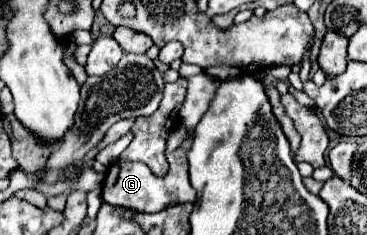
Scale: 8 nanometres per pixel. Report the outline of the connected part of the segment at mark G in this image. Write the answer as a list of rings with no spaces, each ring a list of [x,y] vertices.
[[[176,148],[170,152],[170,170],[164,178],[154,176],[146,164],[140,162],[114,162],[108,168],[106,182],[102,188],[102,198],[110,204],[126,206],[136,212],[160,212],[168,206],[174,204],[184,204],[184,202],[196,202],[196,190],[192,190],[188,182],[188,158],[186,158],[184,148]]]

